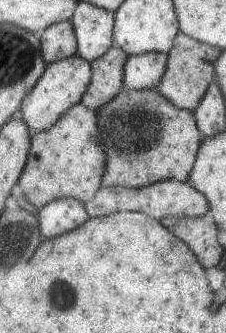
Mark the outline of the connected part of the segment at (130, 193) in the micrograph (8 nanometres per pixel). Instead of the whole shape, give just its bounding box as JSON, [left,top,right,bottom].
[83,179,209,221]

